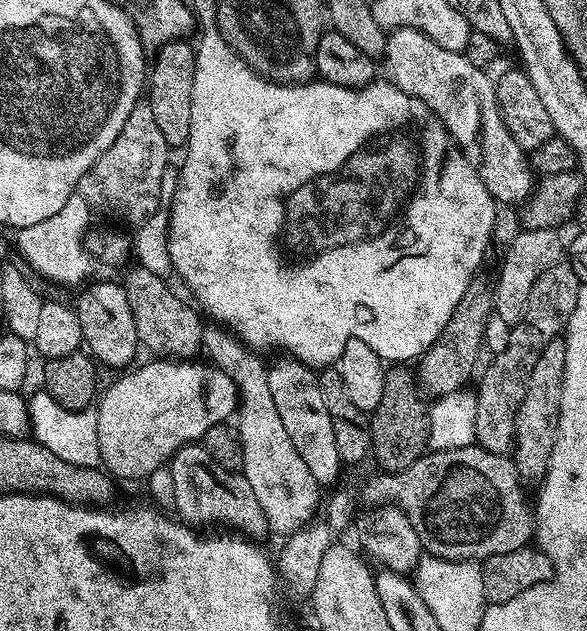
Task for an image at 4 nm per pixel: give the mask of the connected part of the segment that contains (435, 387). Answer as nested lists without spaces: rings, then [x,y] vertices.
[[[476,275],[467,286],[462,299],[451,313],[446,328],[436,338],[435,343],[420,356],[416,375],[420,388],[434,398],[463,389],[475,366],[479,352],[482,352],[487,318],[494,312],[493,287],[491,279]]]

